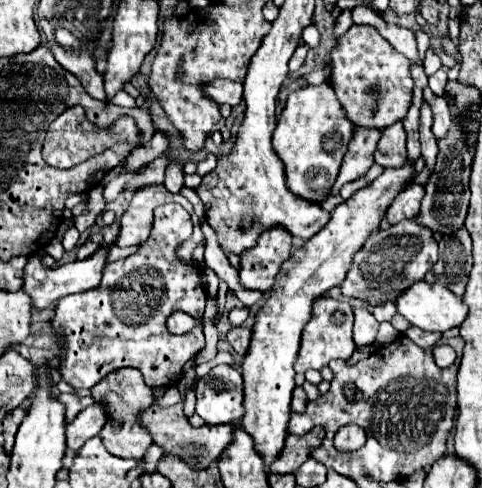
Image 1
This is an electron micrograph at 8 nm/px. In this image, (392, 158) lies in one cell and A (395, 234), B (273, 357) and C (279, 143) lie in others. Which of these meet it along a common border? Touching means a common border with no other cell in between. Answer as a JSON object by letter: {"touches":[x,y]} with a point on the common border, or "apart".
{"A":"apart","B":{"touches":[397,166]},"C":"apart"}

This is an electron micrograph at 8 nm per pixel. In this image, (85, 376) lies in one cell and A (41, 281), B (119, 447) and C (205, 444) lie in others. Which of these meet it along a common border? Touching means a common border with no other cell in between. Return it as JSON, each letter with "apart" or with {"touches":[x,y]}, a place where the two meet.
{"A":{"touches":[84,290]},"B":{"touches":[122,367]},"C":{"touches":[182,369]}}

